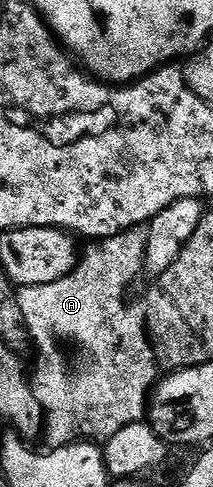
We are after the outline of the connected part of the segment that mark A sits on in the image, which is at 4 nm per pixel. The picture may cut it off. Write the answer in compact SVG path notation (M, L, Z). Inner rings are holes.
M146 224L131 227L112 239L98 240L88 247L91 248L82 252L74 271L65 278L47 285L22 288L18 292L18 304L21 305L27 331L34 339L34 346L42 352L35 367L32 366L29 378L33 397L44 411L43 439L50 450L82 441L104 443L127 425L142 422L150 393L159 379L159 366L147 333L146 302L141 296L141 279L146 276L145 251L148 248ZM58 339L73 343L80 350L73 369L66 355L54 347L53 343Z

